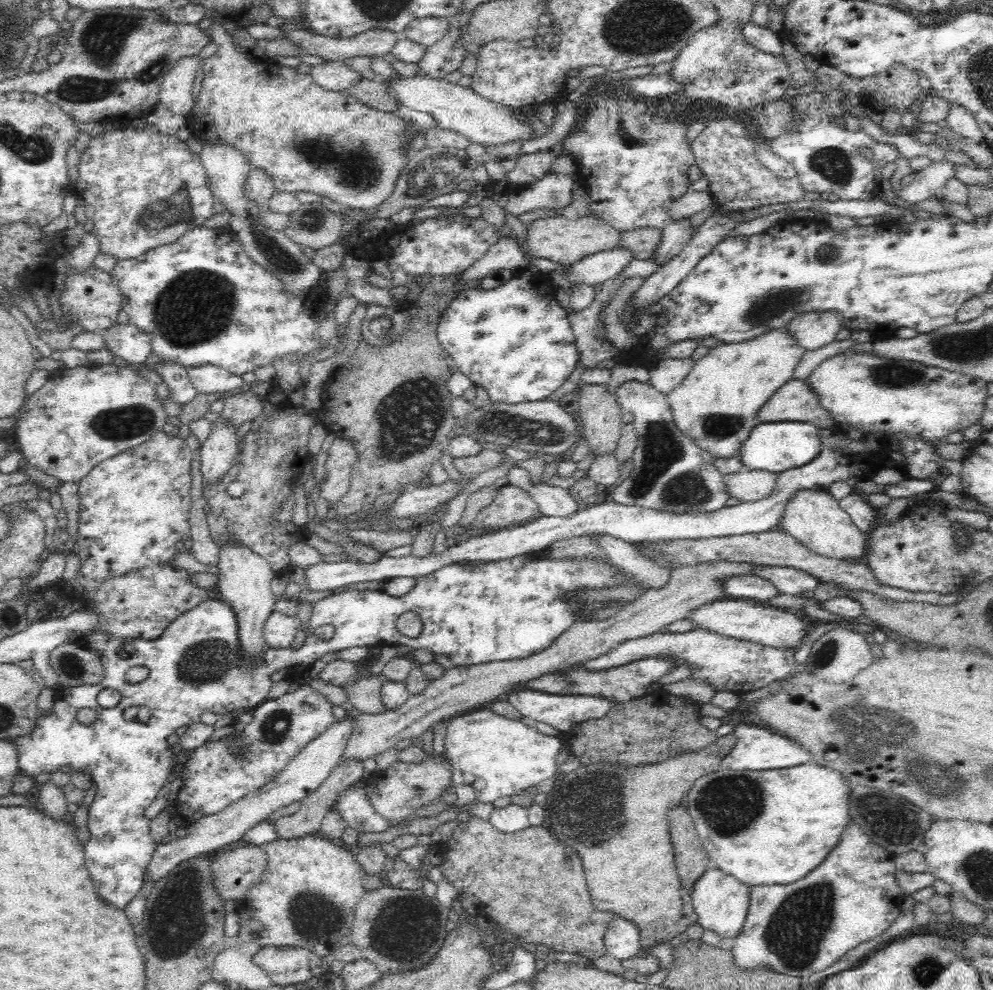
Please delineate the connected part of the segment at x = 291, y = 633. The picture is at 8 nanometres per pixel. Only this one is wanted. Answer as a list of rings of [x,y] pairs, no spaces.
[[[272,611],[266,619],[263,633],[270,649],[287,649],[292,644],[299,623],[296,617]]]

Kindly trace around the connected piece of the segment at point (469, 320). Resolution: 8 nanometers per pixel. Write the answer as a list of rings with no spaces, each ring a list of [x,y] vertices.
[[[523,269],[518,274],[514,274],[511,279],[496,288],[484,290],[478,286],[460,290],[456,295],[456,298],[454,298],[454,300],[450,303],[450,306],[440,317],[437,326],[437,337],[441,342],[441,347],[446,351],[446,353],[448,353],[448,358],[452,358],[452,360],[454,360],[451,364],[458,366],[458,371],[467,376],[473,386],[480,385],[480,387],[484,388],[486,393],[488,393],[488,397],[491,402],[512,406],[524,402],[532,403],[544,401],[544,399],[549,397],[552,393],[558,390],[558,388],[565,384],[577,368],[576,364],[579,361],[579,352],[577,349],[575,334],[573,333],[568,313],[558,303],[558,301],[556,301],[554,291],[555,287],[549,283],[547,277],[541,277],[538,275],[535,276],[530,270]]]

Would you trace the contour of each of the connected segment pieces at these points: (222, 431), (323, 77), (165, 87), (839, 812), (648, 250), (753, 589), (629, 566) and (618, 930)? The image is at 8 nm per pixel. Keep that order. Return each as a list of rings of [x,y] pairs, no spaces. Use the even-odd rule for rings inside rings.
[[[218,419],[213,422],[212,434],[199,450],[202,494],[200,500],[206,503],[205,490],[215,485],[233,467],[238,451],[234,427]]]
[[[328,61],[312,67],[312,81],[327,91],[342,92],[361,81],[361,76],[343,61]]]
[[[198,55],[182,56],[172,70],[164,76],[160,84],[159,102],[170,112],[181,115],[191,112],[190,109],[194,104],[192,84],[200,68],[200,61]]]
[[[802,764],[768,772],[721,768],[718,772],[696,780],[684,806],[696,824],[698,836],[709,854],[712,866],[716,864],[716,868],[738,878],[738,881],[749,887],[793,884],[822,864],[840,842],[844,828],[852,822],[849,811],[851,789],[840,771],[816,764]]]
[[[650,226],[638,228],[630,231],[621,231],[620,240],[616,247],[626,249],[632,253],[632,258],[638,260],[648,260],[660,242],[661,229]]]
[[[756,575],[731,576],[723,582],[723,587],[727,598],[748,599],[761,604],[781,594],[772,582]]]
[[[595,534],[593,538],[604,548],[617,568],[633,574],[635,578],[647,584],[650,589],[660,588],[668,582],[671,575],[670,569],[662,568],[658,563],[640,555],[639,549],[634,547],[634,544],[608,534]]]
[[[617,916],[608,923],[603,941],[607,953],[621,961],[636,956],[642,947],[639,928]]]

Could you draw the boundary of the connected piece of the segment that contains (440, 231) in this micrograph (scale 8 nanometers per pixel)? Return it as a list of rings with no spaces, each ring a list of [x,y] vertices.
[[[460,212],[451,216],[414,220],[413,226],[406,232],[402,232],[403,236],[400,236],[399,243],[395,247],[388,244],[388,240],[392,238],[390,234],[393,229],[396,227],[360,242],[354,248],[347,248],[349,250],[347,253],[358,257],[358,259],[364,259],[364,261],[374,260],[374,258],[384,260],[388,267],[388,273],[392,275],[393,279],[387,288],[411,283],[416,276],[422,276],[422,274],[430,274],[434,277],[458,275],[480,260],[501,237],[497,233],[498,228],[493,224],[486,223],[481,216],[470,218]]]

